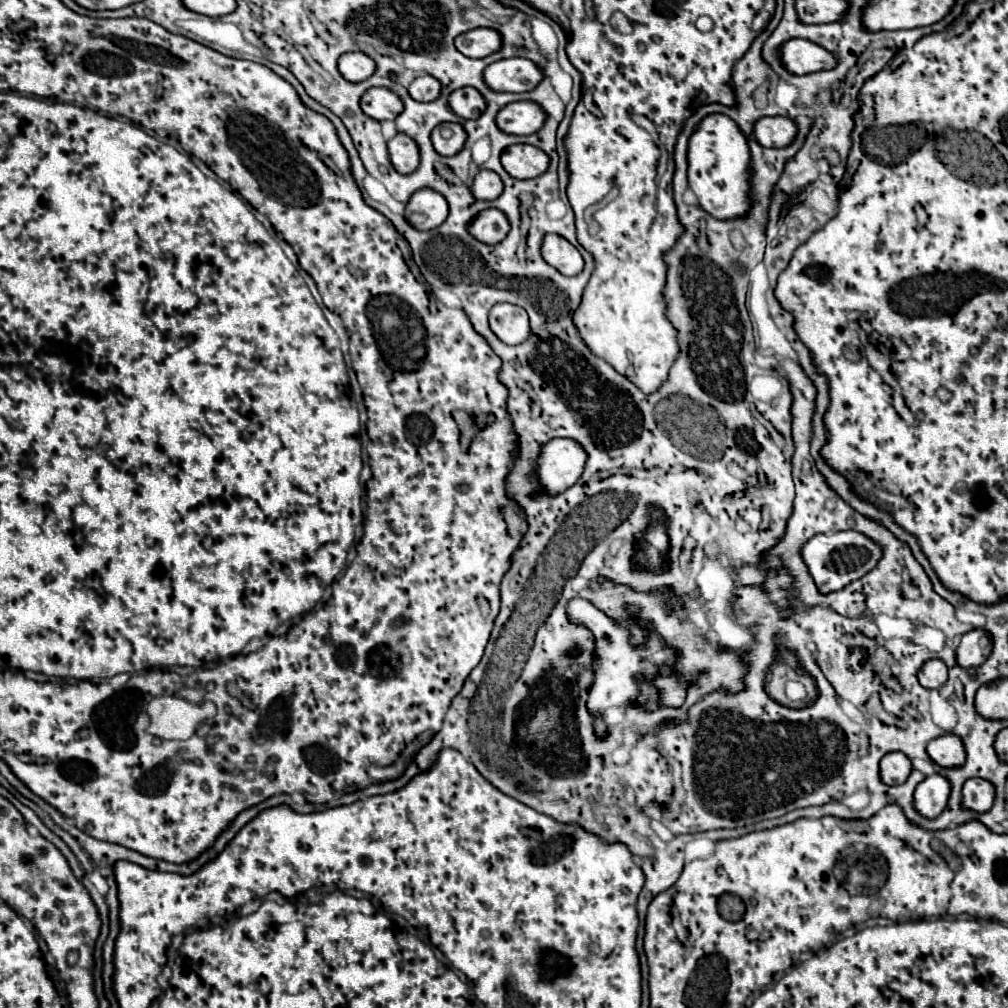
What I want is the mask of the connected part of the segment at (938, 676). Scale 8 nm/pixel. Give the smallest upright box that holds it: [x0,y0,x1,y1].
[918,660,948,690]

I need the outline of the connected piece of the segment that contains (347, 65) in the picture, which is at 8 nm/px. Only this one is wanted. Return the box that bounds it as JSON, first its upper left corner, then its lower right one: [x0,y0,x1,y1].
[338,52,374,82]

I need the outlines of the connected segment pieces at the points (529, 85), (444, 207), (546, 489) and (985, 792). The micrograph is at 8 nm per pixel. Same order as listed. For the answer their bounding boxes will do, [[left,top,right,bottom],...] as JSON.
[[482,58,542,92],[406,190,448,230],[532,438,586,496],[962,778,994,812]]

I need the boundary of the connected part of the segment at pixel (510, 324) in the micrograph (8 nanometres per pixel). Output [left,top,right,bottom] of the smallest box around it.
[488,304,530,346]

